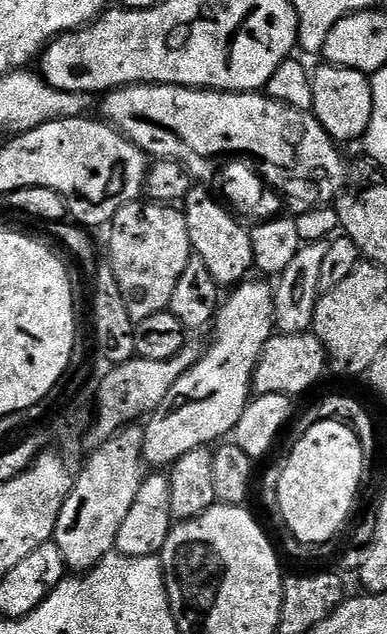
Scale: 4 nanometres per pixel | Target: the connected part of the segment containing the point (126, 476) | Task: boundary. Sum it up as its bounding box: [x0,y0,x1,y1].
[54,424,148,571]

